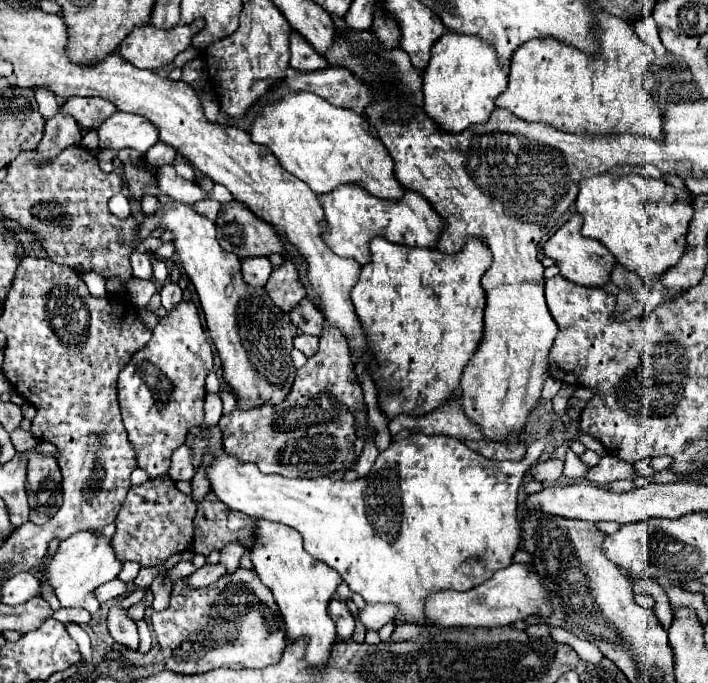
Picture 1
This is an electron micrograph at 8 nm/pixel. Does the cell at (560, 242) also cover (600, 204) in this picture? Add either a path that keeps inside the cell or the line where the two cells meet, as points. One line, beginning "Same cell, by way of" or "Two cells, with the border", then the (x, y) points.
Two cells, with the border (577, 212), (582, 217), (581, 233), (589, 239), (600, 241), (615, 256), (618, 264)

